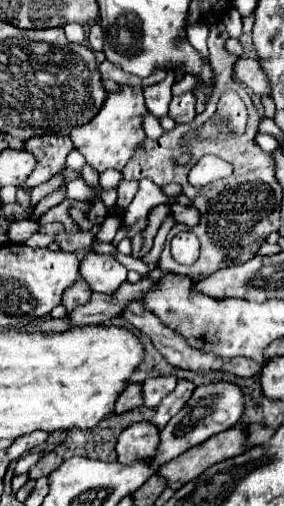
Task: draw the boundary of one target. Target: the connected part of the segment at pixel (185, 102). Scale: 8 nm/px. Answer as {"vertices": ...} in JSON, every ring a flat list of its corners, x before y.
{"vertices":[[185,92,181,96,173,96,171,104,169,104,169,116,181,124,181,122,191,122,195,116,195,94,193,92]]}

